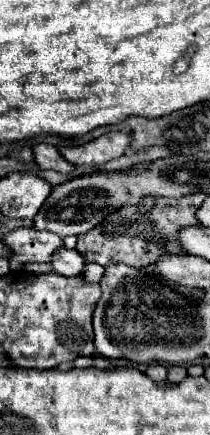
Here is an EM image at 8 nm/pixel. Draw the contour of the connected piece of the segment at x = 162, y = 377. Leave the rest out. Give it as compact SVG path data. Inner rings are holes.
M151 364L151 366L147 366L145 374L151 380L155 380L155 382L165 382L167 380L167 368L163 364Z

